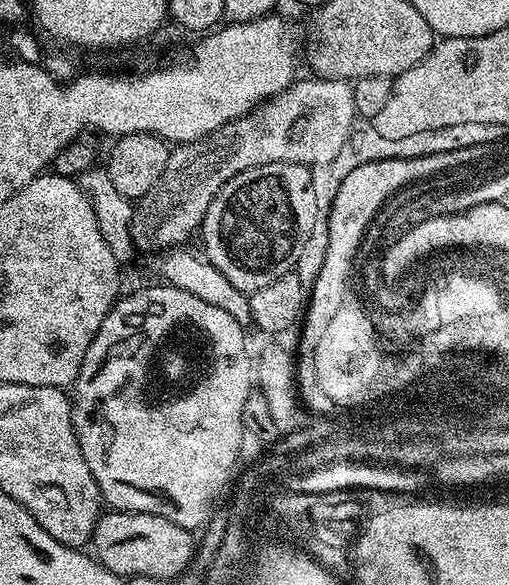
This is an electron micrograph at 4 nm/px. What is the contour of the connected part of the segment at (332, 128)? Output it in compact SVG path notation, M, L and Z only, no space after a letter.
M317 76L295 81L256 110L195 142L175 145L160 180L136 202L136 242L150 250L178 248L199 233L208 204L240 172L269 162L329 167L356 125L353 85Z

